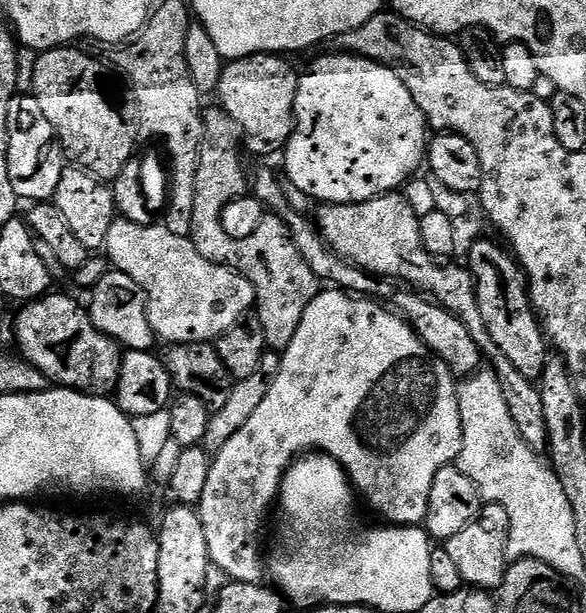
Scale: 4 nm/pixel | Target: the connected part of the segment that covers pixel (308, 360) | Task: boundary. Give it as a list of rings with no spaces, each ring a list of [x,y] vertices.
[[[334,287],[321,291],[309,307],[305,307],[305,315],[301,318],[301,327],[297,327],[297,335],[293,335],[293,343],[282,354],[279,362],[279,374],[275,376],[271,386],[267,389],[265,399],[261,399],[261,407],[253,411],[249,423],[237,431],[233,439],[220,446],[214,454],[209,471],[209,483],[205,485],[205,495],[197,506],[201,523],[205,523],[205,540],[209,543],[209,555],[212,566],[227,576],[231,581],[244,581],[250,585],[258,585],[265,577],[265,561],[259,554],[259,532],[267,521],[267,512],[271,504],[278,502],[284,484],[284,477],[300,457],[310,454],[312,451],[326,453],[332,457],[351,478],[358,496],[363,497],[383,516],[384,522],[393,525],[409,525],[419,527],[427,520],[427,508],[429,507],[429,491],[433,487],[433,479],[437,479],[437,471],[441,467],[458,462],[461,451],[461,415],[459,414],[459,394],[457,392],[456,378],[452,377],[449,367],[440,357],[432,353],[430,347],[415,334],[408,322],[404,321],[398,312],[390,308],[382,309],[374,305],[374,300],[364,299],[359,295],[342,292]]]

